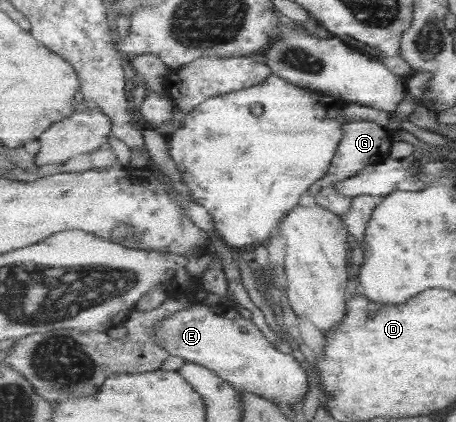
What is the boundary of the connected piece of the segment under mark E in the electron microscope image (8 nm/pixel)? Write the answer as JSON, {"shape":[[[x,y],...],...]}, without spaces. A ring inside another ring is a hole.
{"shape":[[[202,302],[191,305],[187,310],[180,310],[167,317],[158,326],[158,341],[169,351],[169,355],[180,357],[185,363],[199,364],[208,367],[223,377],[227,382],[237,387],[237,390],[258,394],[259,398],[269,399],[276,404],[295,404],[305,398],[309,392],[307,384],[307,371],[295,358],[293,354],[281,352],[281,347],[275,347],[265,334],[255,326],[253,321],[241,317],[239,312],[232,307],[217,304],[215,306],[205,305]]]}

